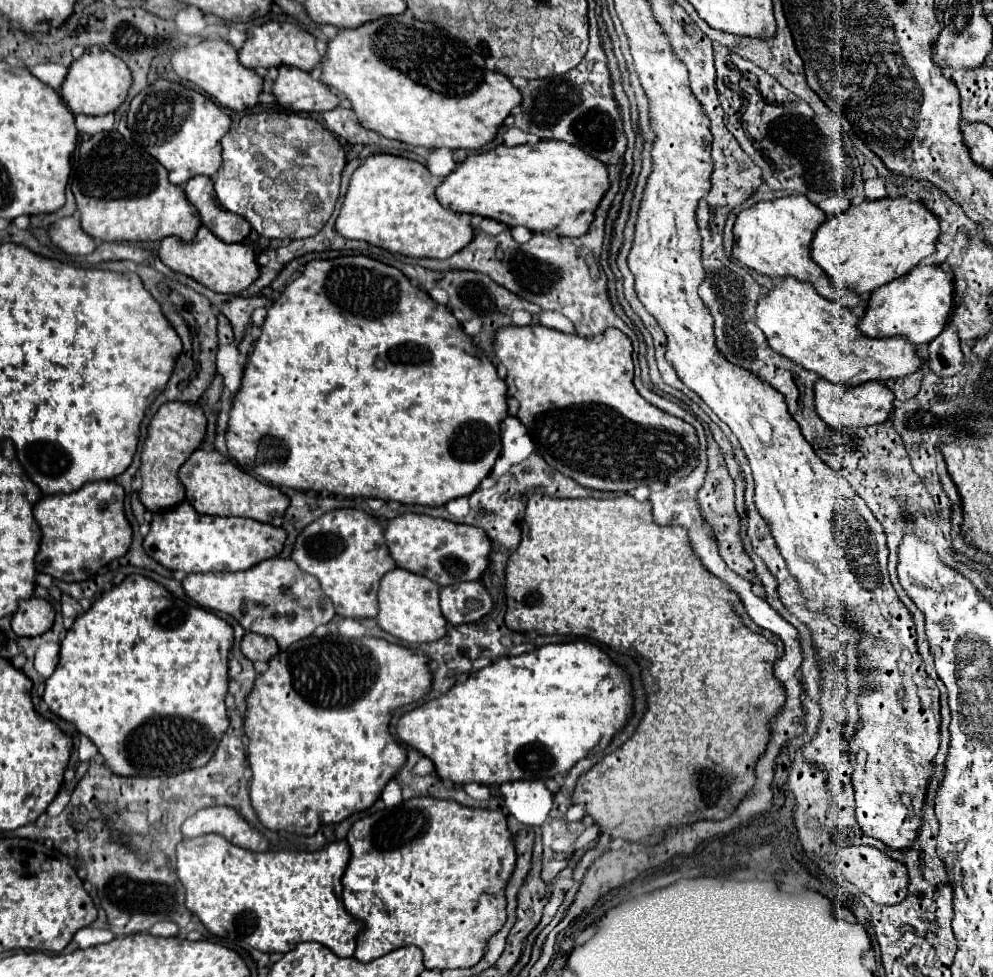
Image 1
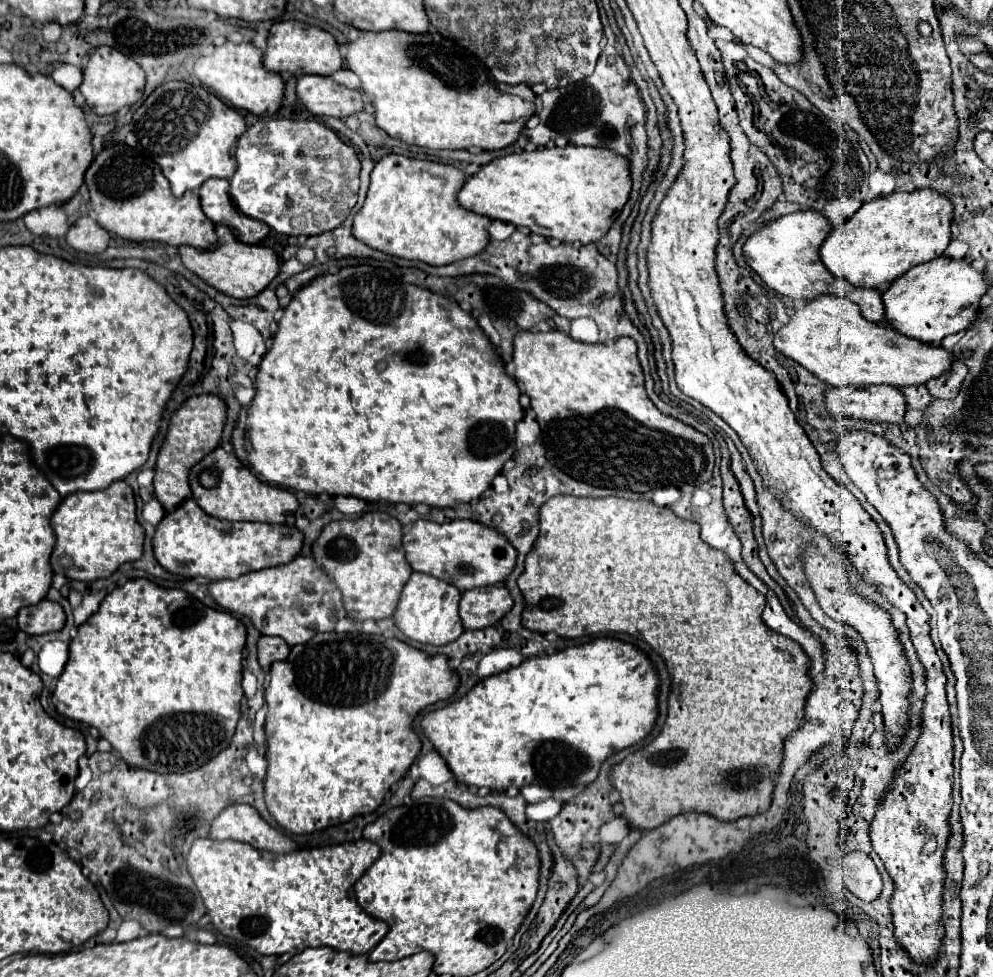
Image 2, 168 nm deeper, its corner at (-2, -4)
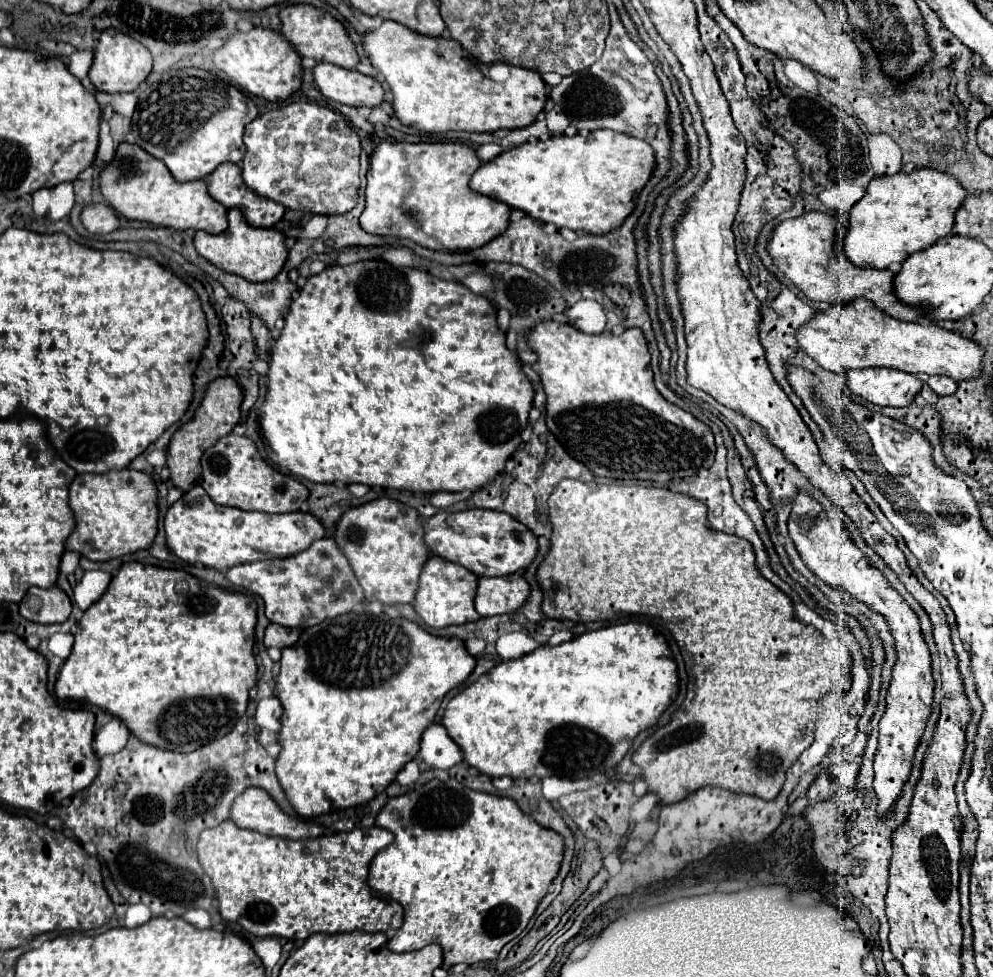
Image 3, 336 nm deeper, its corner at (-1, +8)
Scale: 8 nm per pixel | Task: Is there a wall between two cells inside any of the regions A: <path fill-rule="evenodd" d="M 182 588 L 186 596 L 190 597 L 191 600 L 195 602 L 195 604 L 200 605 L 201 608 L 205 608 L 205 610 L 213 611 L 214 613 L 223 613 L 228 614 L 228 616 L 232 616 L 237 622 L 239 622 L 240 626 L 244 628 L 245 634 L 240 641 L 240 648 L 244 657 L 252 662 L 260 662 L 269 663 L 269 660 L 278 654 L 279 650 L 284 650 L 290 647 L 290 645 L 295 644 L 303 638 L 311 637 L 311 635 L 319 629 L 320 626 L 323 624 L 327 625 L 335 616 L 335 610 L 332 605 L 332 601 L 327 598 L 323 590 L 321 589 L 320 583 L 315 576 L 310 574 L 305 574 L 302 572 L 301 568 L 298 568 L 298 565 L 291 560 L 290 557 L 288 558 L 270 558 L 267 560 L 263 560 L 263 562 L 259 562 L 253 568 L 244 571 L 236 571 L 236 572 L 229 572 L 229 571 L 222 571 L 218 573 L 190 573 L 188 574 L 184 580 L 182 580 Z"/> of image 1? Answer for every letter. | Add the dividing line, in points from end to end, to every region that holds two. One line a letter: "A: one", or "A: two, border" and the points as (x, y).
A: two, border (245, 633), (251, 631), (269, 636), (277, 643), (280, 649)

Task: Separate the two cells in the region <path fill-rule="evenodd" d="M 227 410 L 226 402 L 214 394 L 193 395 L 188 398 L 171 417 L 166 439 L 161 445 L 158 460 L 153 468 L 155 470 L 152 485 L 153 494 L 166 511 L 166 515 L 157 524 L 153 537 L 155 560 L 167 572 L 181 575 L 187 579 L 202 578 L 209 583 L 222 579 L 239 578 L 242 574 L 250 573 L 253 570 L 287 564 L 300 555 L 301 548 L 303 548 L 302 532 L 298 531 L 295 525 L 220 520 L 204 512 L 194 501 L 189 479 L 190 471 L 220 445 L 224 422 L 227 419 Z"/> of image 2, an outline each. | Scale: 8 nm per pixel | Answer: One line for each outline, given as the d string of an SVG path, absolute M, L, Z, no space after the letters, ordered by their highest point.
M214 394L191 396L177 408L171 417L167 436L159 450L152 490L157 500L162 503L166 513L180 507L182 502L193 497L190 486L190 471L198 462L213 452L222 439L222 430L227 417L227 404Z
M193 497L163 516L153 538L155 560L164 570L187 579L202 578L209 583L287 564L303 548L302 532L295 525L220 520L204 512Z

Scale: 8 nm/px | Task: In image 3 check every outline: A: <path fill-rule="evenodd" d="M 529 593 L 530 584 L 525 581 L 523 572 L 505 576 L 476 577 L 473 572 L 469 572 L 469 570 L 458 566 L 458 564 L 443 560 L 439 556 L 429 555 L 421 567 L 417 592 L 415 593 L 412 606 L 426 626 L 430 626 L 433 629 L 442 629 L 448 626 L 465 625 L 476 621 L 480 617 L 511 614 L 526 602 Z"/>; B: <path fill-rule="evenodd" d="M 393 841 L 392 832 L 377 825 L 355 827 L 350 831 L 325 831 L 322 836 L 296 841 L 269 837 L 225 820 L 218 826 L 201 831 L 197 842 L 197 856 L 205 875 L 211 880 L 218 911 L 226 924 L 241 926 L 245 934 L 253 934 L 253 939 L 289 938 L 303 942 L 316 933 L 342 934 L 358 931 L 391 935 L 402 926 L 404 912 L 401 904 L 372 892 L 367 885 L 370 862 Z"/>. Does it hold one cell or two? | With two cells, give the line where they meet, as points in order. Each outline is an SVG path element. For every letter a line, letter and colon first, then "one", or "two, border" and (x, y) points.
A: two, border (478, 577), (473, 592), (473, 607), (479, 617)
B: one

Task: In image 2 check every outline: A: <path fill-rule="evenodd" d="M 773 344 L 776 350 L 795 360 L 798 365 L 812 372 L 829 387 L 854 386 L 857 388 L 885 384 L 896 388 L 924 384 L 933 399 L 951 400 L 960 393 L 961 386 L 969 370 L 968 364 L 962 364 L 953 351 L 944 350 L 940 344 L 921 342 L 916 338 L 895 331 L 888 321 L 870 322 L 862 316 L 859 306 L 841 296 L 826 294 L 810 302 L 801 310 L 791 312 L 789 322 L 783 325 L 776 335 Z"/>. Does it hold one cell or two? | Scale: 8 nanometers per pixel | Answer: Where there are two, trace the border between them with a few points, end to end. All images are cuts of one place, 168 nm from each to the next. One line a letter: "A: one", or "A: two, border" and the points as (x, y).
A: two, border (956, 357), (947, 372), (933, 377), (925, 385)

